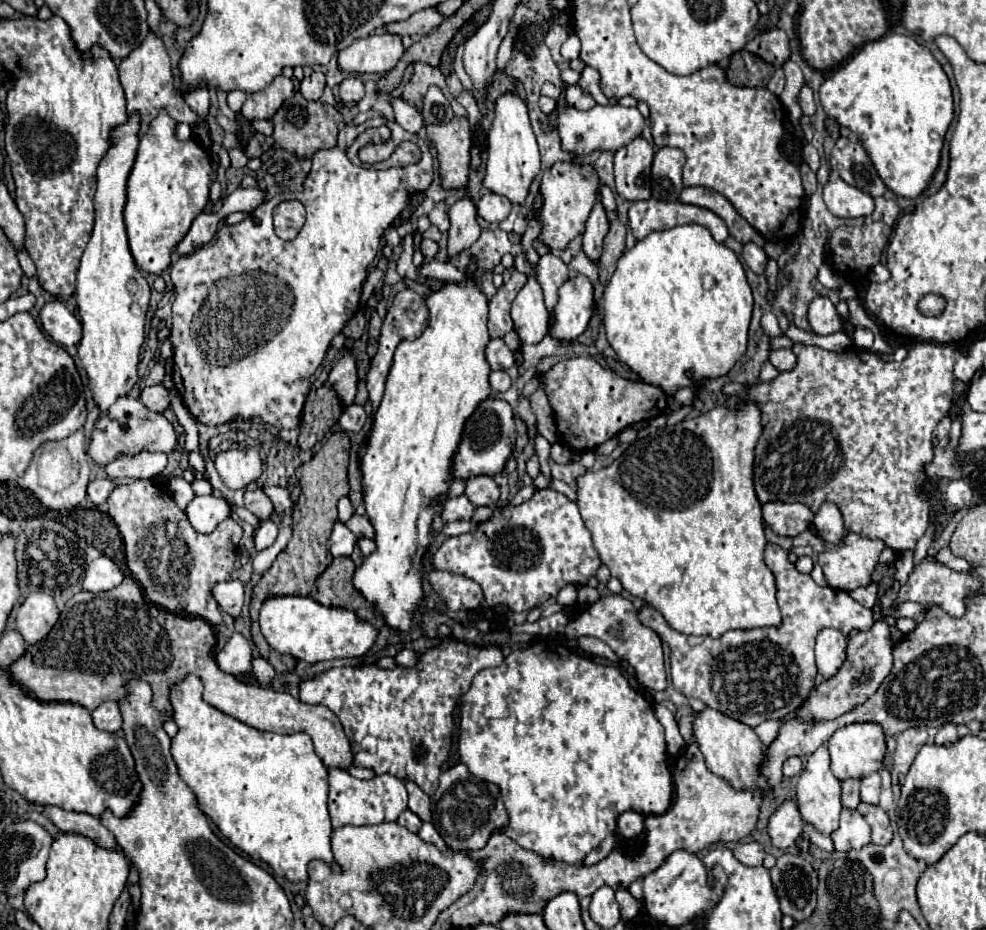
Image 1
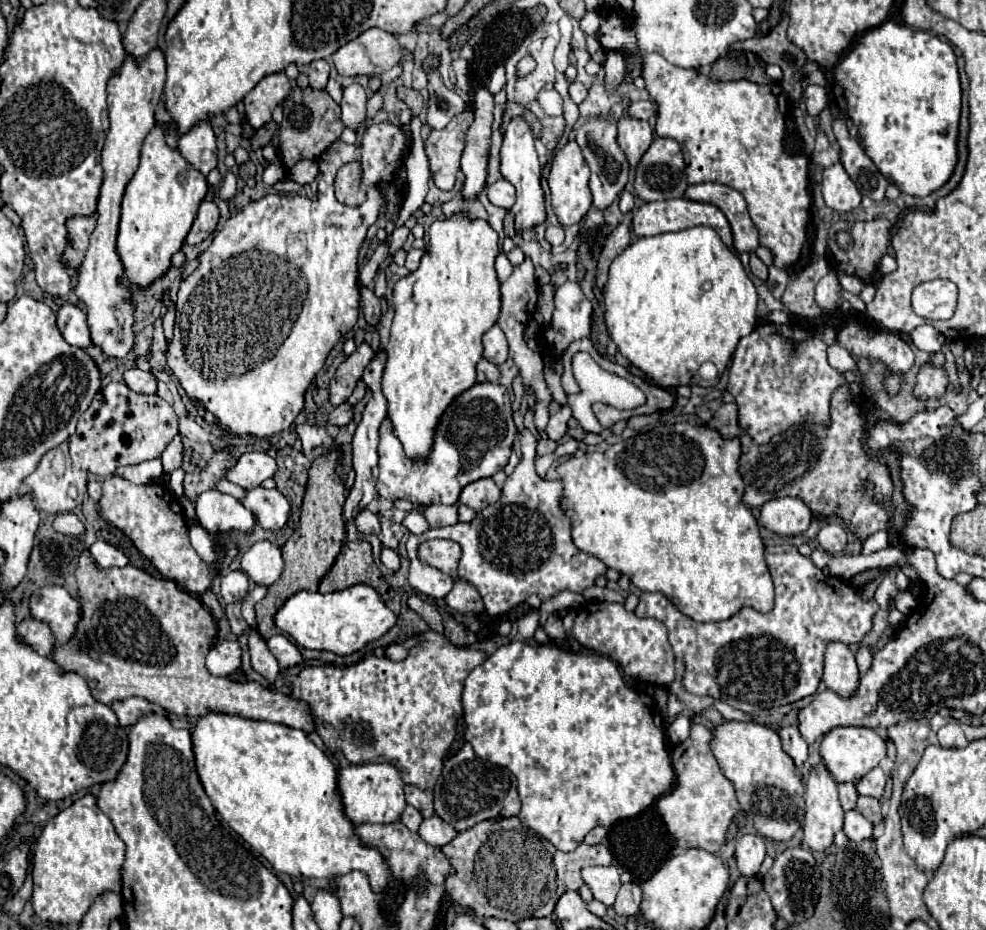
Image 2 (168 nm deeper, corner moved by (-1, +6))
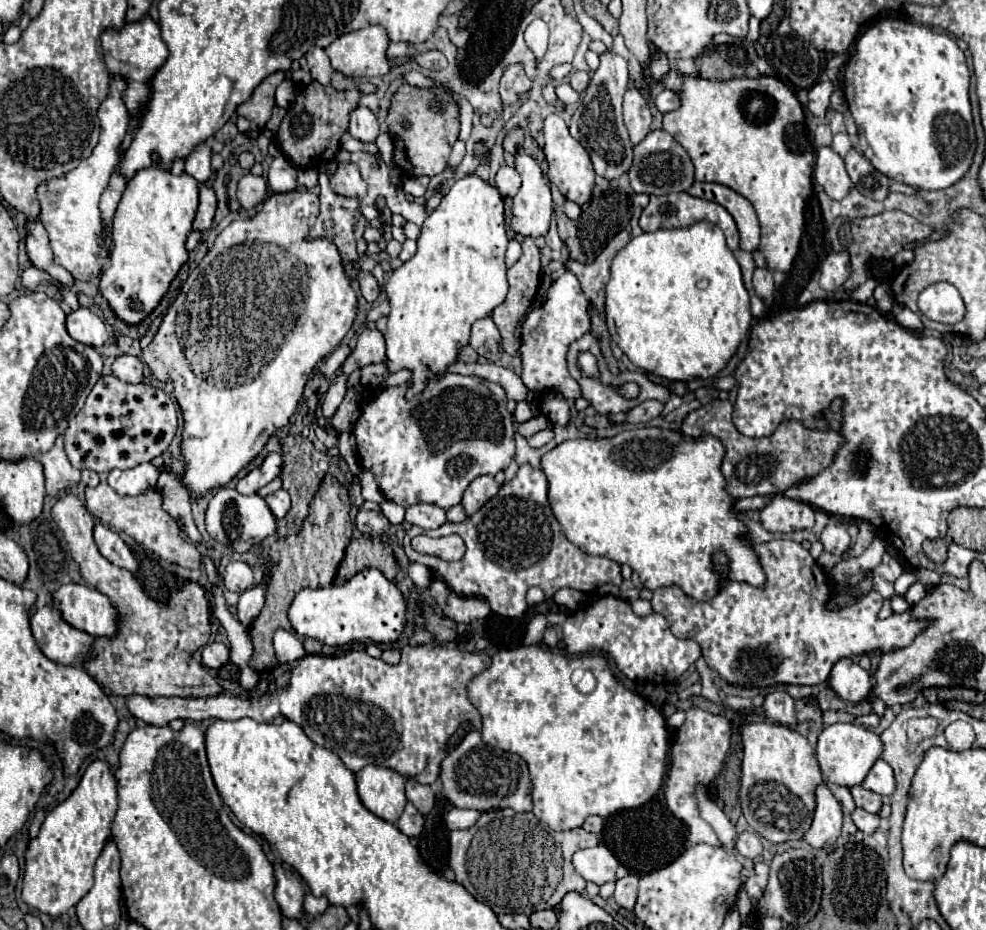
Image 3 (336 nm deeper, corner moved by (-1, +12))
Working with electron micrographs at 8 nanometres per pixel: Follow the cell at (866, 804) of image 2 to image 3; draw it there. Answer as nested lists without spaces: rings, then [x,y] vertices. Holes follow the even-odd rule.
[[[855,785],[855,787],[851,787],[851,795],[853,795],[857,807],[861,807],[861,809],[865,809],[869,813],[879,813],[879,809],[881,809],[881,797],[877,793],[867,791],[867,789]]]

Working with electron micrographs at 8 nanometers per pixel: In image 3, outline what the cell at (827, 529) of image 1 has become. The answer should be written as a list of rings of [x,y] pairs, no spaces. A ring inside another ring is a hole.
[[[827,525],[821,533],[821,539],[819,539],[825,547],[825,551],[829,553],[835,553],[835,555],[841,555],[849,549],[849,533],[845,529],[845,525]]]

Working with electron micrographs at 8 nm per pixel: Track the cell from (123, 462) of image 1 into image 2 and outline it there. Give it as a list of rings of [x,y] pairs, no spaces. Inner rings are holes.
[[[151,459],[151,461],[139,463],[139,465],[131,465],[131,467],[119,467],[115,471],[115,475],[123,477],[135,485],[147,485],[163,475],[163,465],[161,465],[161,459]]]

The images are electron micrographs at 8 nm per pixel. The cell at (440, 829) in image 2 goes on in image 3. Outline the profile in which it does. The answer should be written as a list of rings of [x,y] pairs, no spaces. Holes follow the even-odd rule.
[[[449,809],[445,815],[443,815],[443,821],[447,825],[447,829],[455,831],[455,829],[469,829],[475,825],[477,817],[481,813],[479,811],[471,811],[471,809]]]

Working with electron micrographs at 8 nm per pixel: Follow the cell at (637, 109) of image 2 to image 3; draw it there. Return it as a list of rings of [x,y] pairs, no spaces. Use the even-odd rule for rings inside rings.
[[[661,91],[657,97],[655,97],[655,107],[661,111],[661,113],[667,113],[667,111],[673,111],[679,107],[679,97],[673,93],[673,91]]]

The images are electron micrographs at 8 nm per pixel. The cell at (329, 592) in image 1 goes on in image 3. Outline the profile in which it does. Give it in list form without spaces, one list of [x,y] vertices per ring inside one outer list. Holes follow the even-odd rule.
[[[380,536],[371,538],[359,537],[349,543],[335,577],[335,585],[347,583],[353,575],[365,569],[379,569],[389,581],[395,579],[399,567],[391,555],[391,549],[385,549]]]

